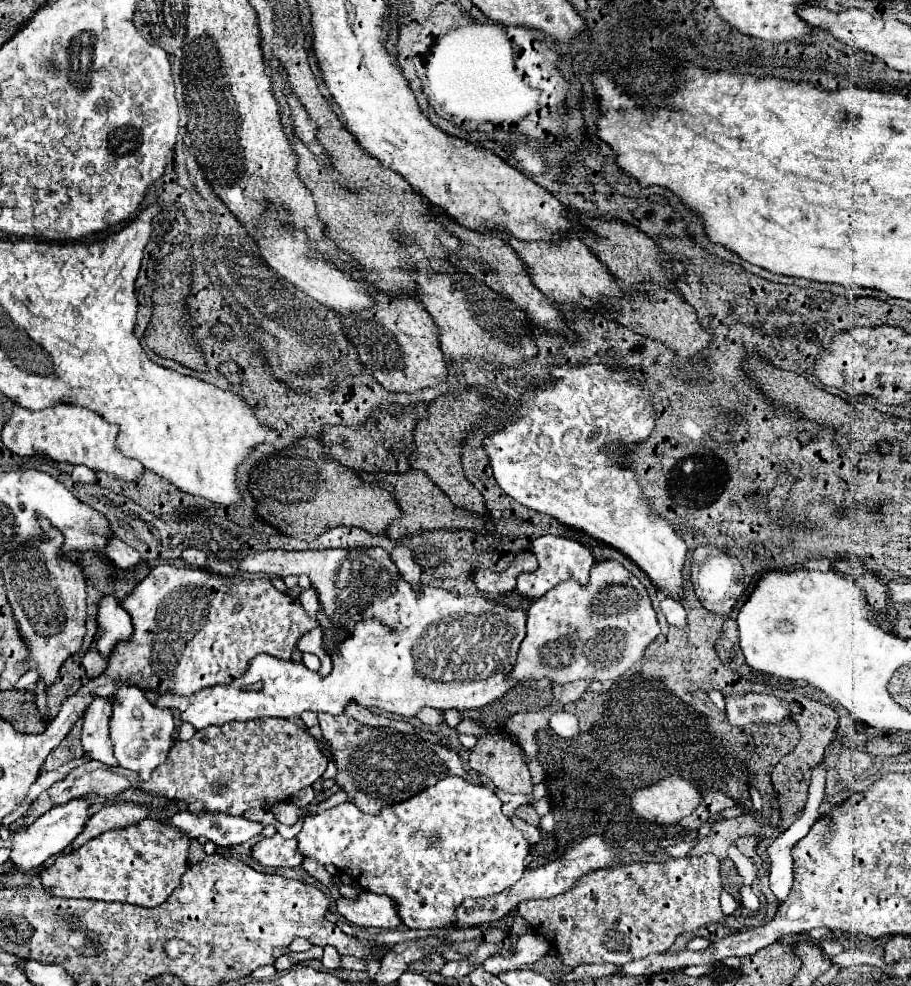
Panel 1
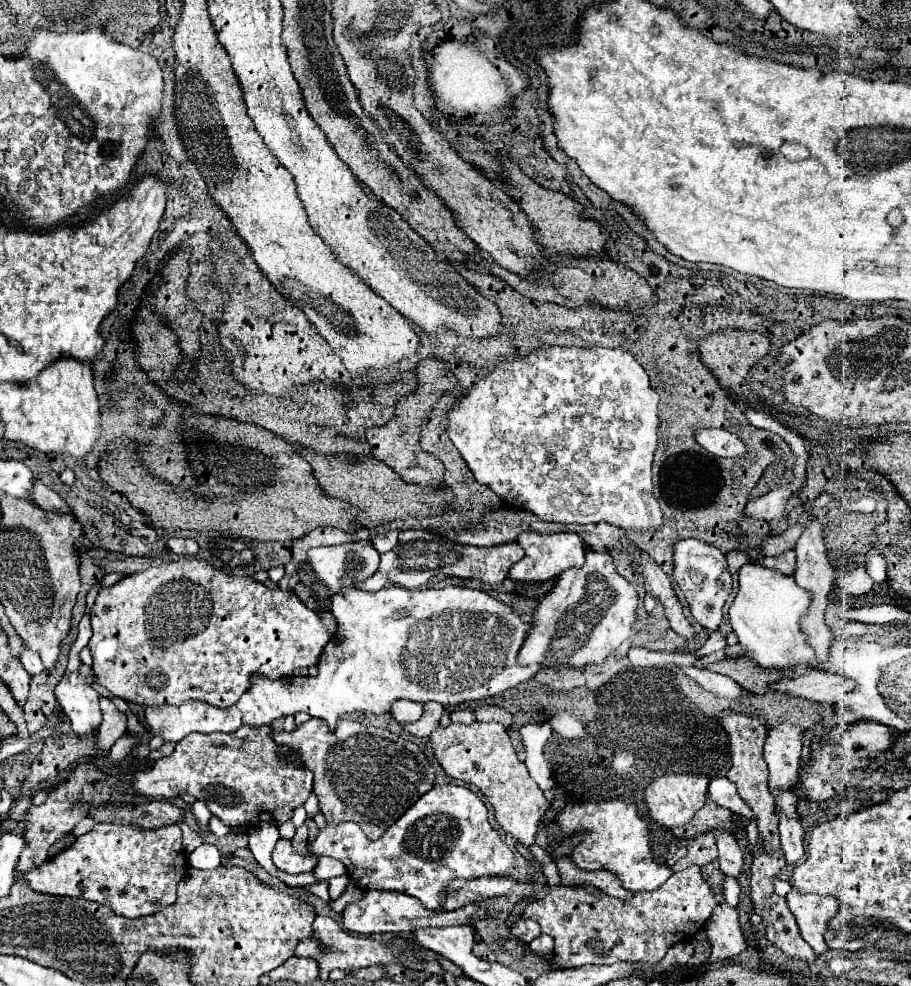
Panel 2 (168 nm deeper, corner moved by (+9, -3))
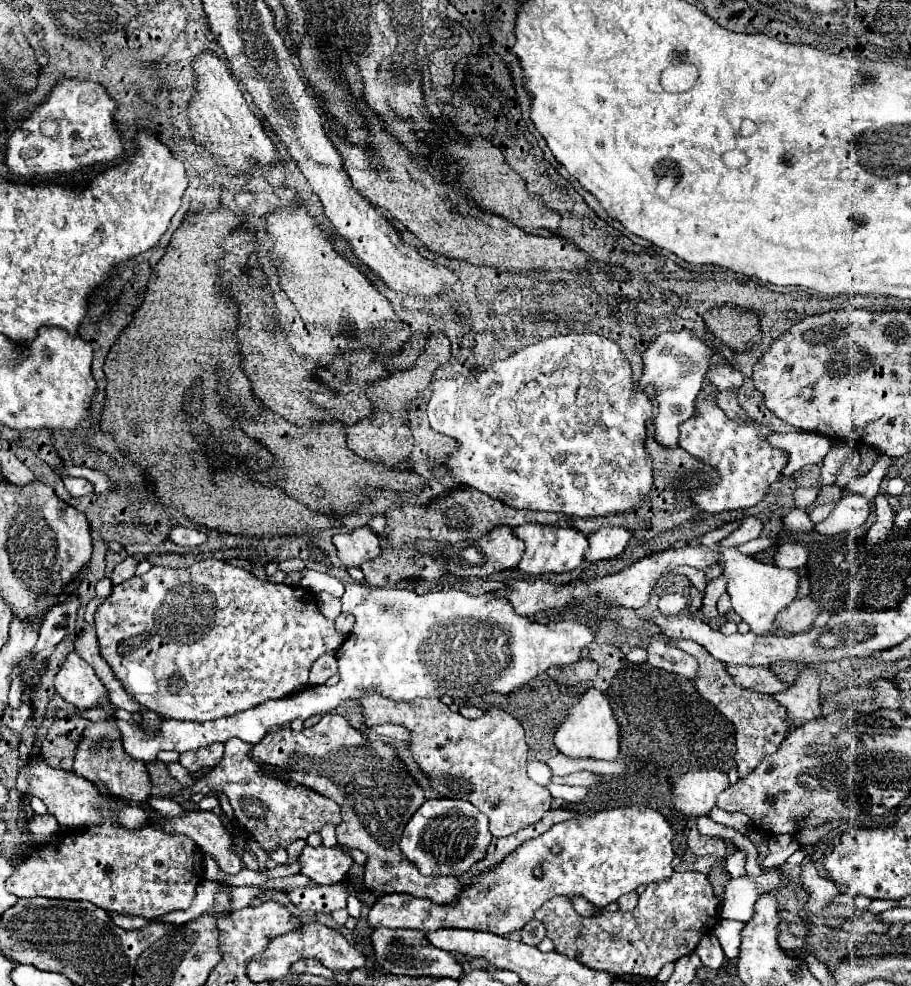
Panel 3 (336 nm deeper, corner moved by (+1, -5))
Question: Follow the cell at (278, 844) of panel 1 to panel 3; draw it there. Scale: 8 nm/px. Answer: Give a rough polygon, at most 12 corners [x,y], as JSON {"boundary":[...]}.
{"boundary":[[306,845],[300,875],[316,885],[336,885],[352,865],[350,855]]}

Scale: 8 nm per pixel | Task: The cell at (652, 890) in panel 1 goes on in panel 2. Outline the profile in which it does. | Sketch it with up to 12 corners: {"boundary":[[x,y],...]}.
{"boundary":[[700,867],[630,901],[528,903],[554,965],[658,963],[716,905]]}

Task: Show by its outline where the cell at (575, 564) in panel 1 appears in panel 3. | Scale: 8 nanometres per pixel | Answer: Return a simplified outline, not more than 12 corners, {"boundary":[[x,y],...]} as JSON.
{"boundary":[[520,525],[520,573],[566,573],[584,561],[588,539],[572,527]]}

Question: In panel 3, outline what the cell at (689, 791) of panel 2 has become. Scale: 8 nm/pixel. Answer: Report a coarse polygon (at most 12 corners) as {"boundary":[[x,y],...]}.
{"boundary":[[688,771],[672,785],[684,817],[708,815],[728,787],[722,771]]}

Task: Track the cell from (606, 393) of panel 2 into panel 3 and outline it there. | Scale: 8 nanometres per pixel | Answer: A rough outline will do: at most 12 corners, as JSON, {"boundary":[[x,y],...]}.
{"boundary":[[596,333],[432,385],[446,467],[510,507],[636,513],[652,397]]}

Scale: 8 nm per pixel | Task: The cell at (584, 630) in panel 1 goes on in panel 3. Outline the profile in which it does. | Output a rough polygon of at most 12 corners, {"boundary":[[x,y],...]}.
{"boundary":[[604,527],[588,537],[586,561],[614,559],[626,549],[632,533]]}

